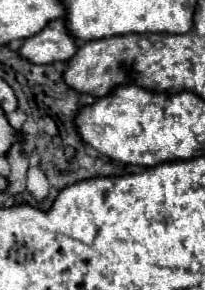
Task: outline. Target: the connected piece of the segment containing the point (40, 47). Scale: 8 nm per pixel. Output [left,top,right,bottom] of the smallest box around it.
[18,20,76,64]

